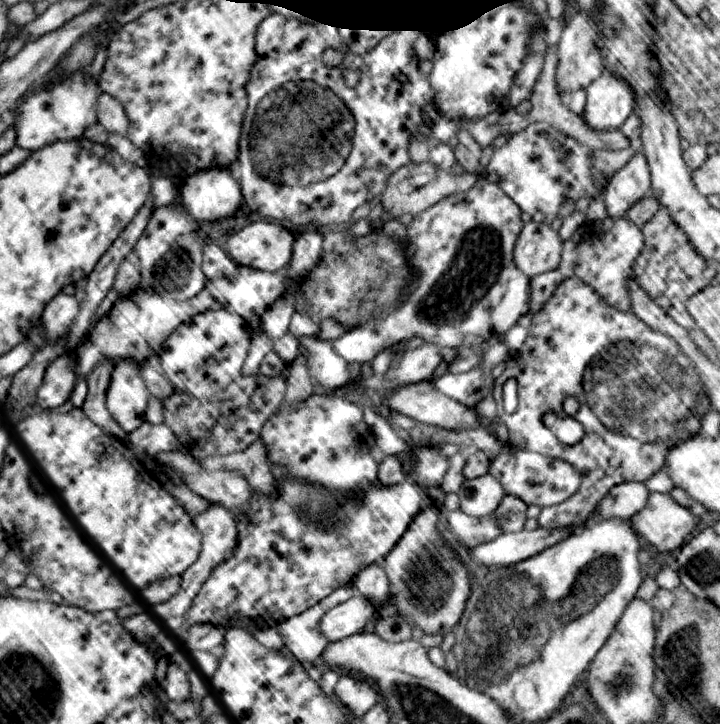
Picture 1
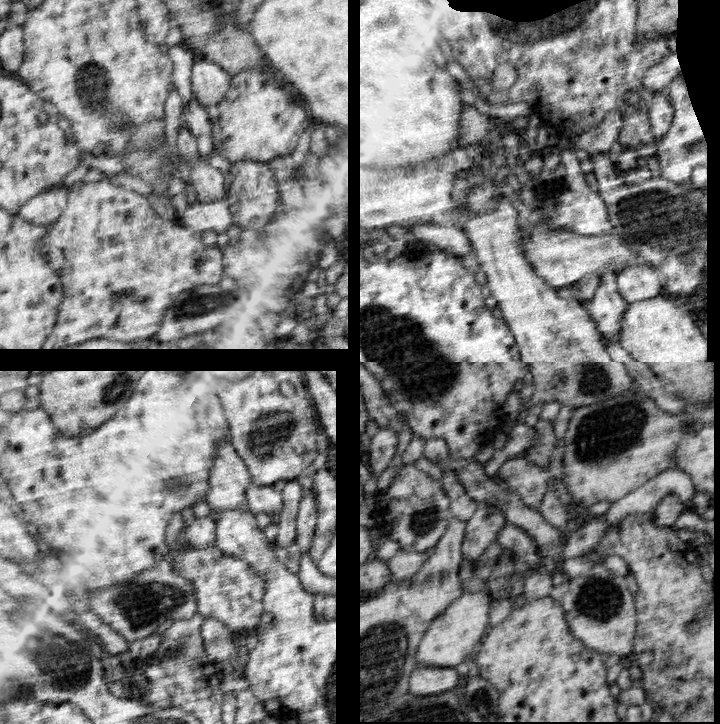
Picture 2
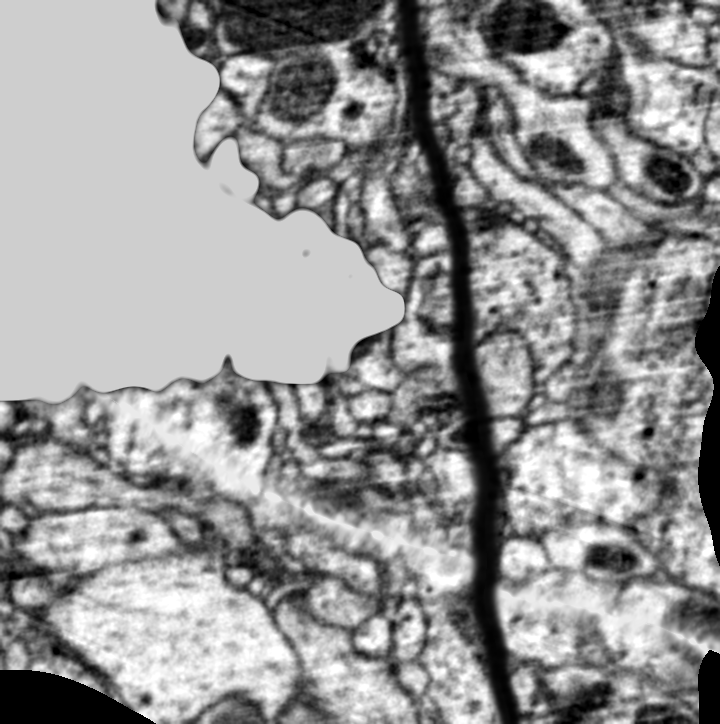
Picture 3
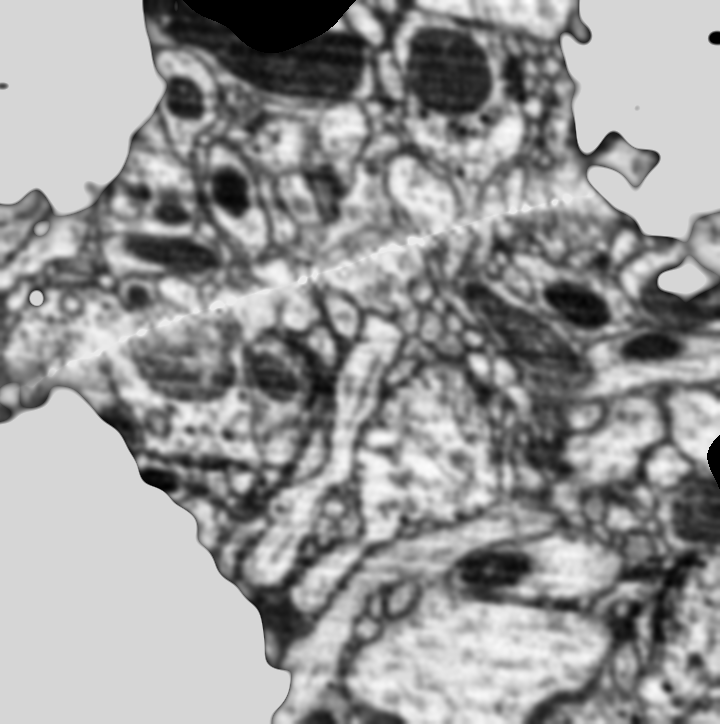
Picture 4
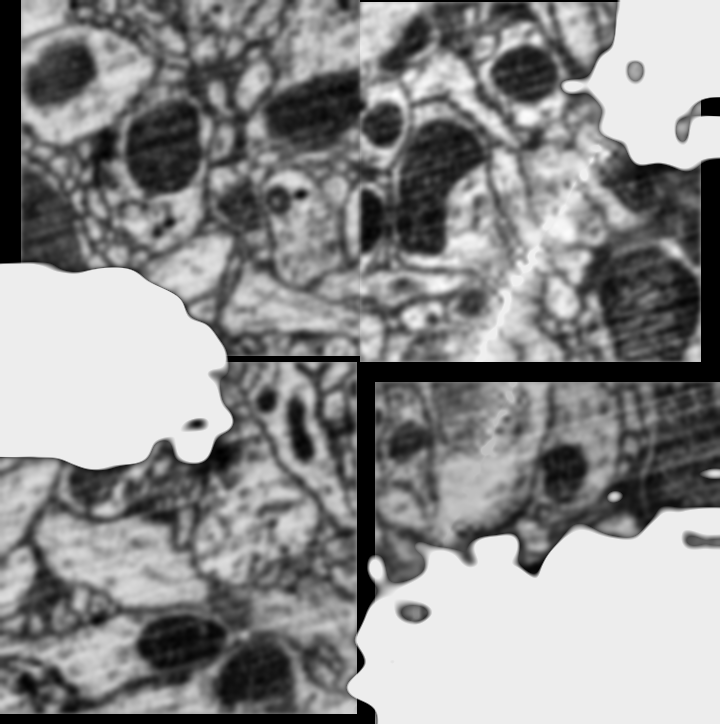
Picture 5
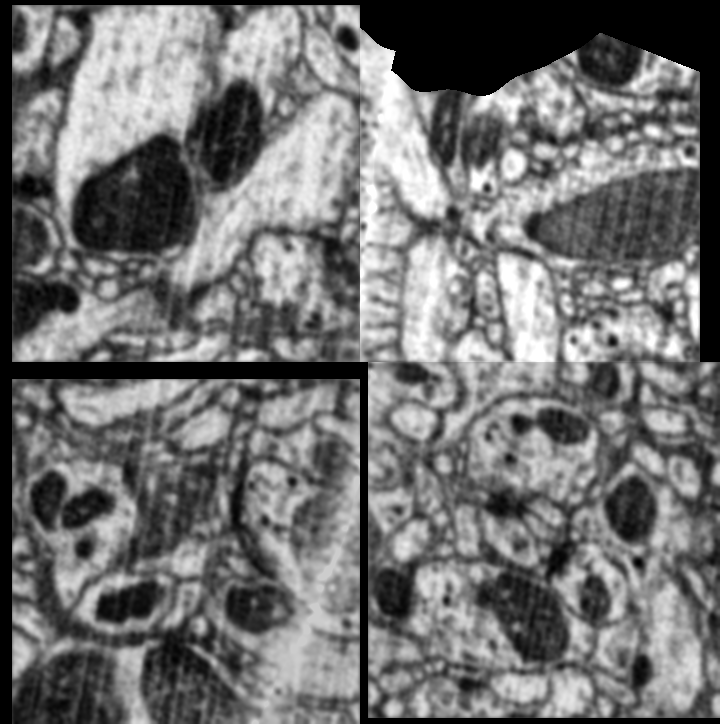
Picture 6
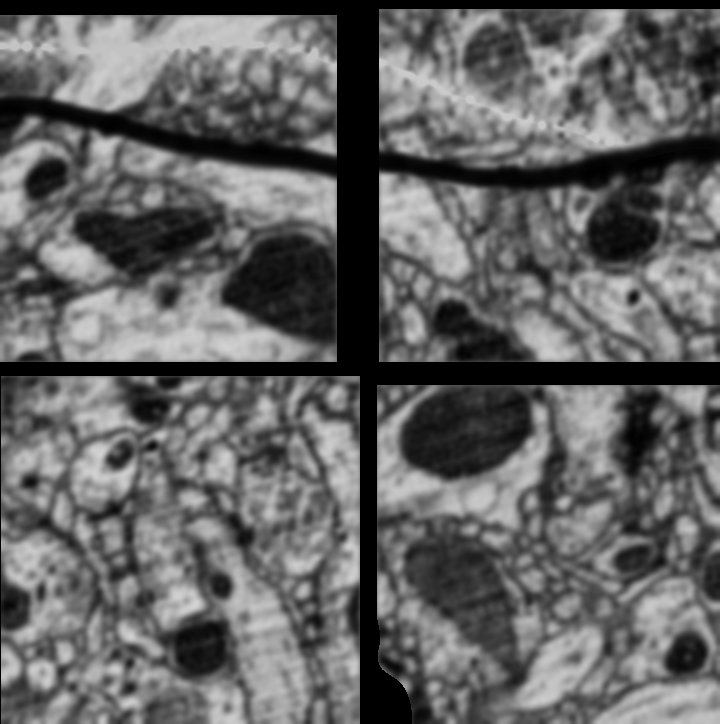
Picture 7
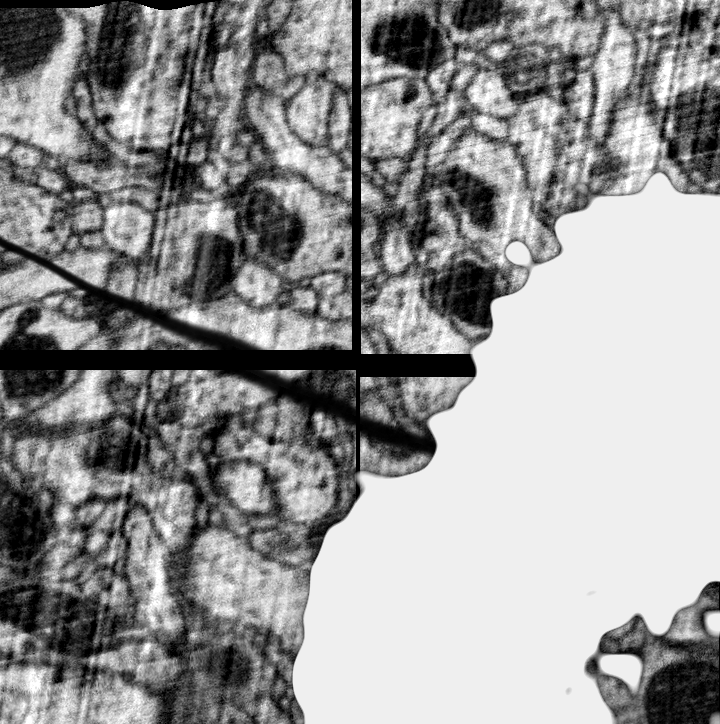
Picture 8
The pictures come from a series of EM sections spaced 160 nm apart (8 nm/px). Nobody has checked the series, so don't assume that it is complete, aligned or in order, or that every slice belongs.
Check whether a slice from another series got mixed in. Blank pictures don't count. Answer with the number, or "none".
1

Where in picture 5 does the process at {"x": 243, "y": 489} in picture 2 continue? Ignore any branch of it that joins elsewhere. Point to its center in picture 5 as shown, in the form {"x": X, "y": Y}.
{"x": 258, "y": 304}

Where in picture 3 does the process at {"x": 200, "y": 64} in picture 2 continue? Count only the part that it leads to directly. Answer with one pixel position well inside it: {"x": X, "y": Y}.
{"x": 372, "y": 638}

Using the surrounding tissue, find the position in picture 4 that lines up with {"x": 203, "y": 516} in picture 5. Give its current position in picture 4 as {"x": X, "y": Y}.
{"x": 475, "y": 446}

